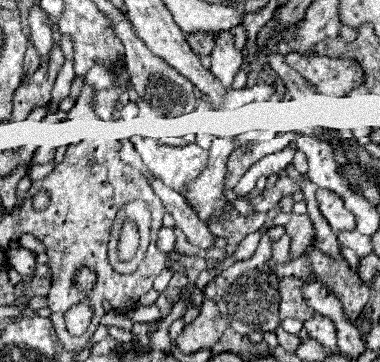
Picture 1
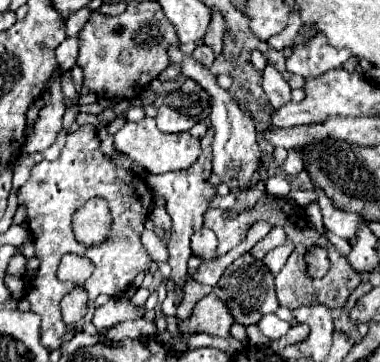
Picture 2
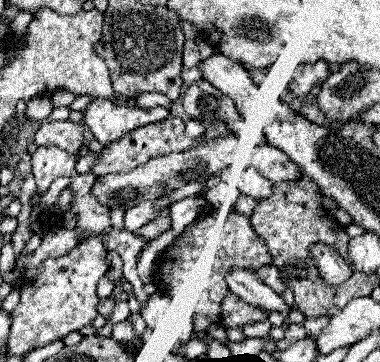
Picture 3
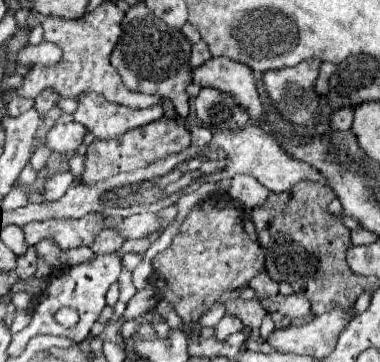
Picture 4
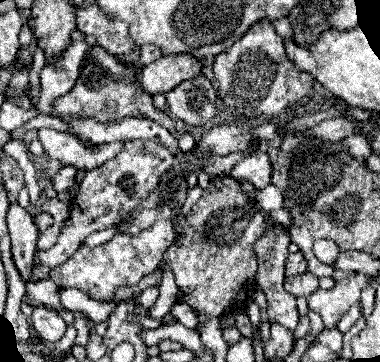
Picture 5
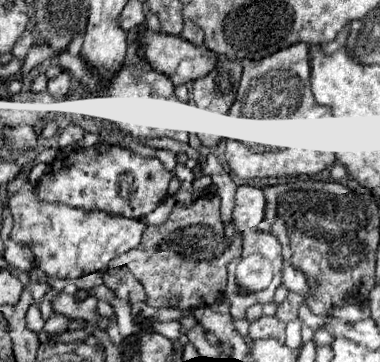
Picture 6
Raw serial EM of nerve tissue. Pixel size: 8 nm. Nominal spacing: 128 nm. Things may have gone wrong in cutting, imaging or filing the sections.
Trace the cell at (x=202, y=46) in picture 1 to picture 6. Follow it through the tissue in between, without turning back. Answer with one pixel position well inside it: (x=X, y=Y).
(x=193, y=34)

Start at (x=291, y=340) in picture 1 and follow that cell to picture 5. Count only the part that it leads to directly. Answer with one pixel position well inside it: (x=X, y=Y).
(x=282, y=309)

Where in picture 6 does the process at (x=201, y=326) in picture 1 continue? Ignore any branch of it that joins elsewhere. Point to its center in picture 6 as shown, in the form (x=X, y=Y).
(x=267, y=328)

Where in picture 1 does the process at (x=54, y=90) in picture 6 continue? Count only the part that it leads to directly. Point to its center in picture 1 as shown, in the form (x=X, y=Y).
(x=176, y=166)

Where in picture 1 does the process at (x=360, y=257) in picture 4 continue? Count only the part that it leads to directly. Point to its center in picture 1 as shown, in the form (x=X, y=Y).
(x=330, y=203)

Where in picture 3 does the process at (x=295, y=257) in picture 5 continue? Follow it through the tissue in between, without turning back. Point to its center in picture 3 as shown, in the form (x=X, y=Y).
(x=270, y=275)

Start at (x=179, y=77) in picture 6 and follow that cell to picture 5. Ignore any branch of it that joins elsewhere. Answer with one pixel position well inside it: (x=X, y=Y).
(x=168, y=73)

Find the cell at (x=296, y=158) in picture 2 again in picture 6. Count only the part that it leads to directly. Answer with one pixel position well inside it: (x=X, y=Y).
(x=249, y=205)

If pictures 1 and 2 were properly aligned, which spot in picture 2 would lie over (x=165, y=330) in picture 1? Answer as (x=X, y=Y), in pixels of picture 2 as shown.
(x=157, y=318)

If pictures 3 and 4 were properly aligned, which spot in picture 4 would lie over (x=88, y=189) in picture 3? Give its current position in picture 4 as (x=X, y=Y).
(x=97, y=193)

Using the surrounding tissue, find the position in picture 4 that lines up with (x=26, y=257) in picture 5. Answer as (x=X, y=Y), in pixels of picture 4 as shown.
(x=10, y=193)

